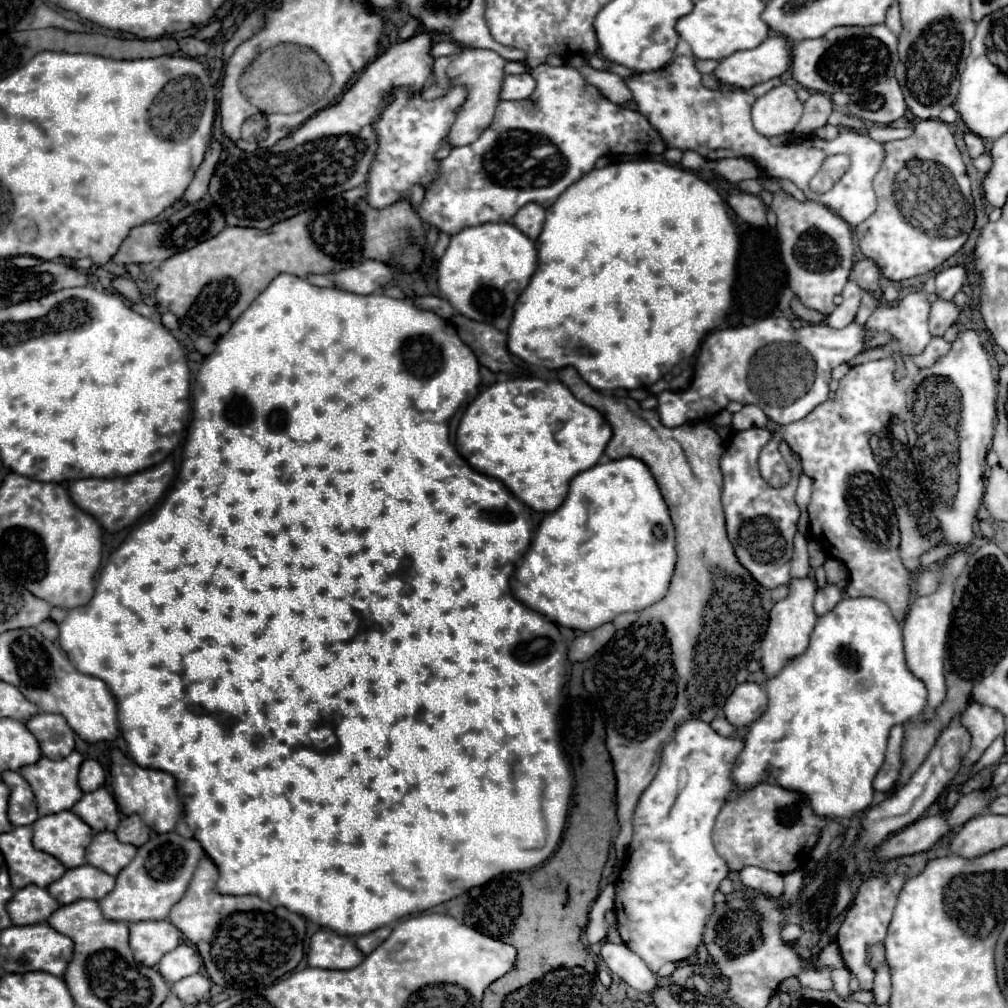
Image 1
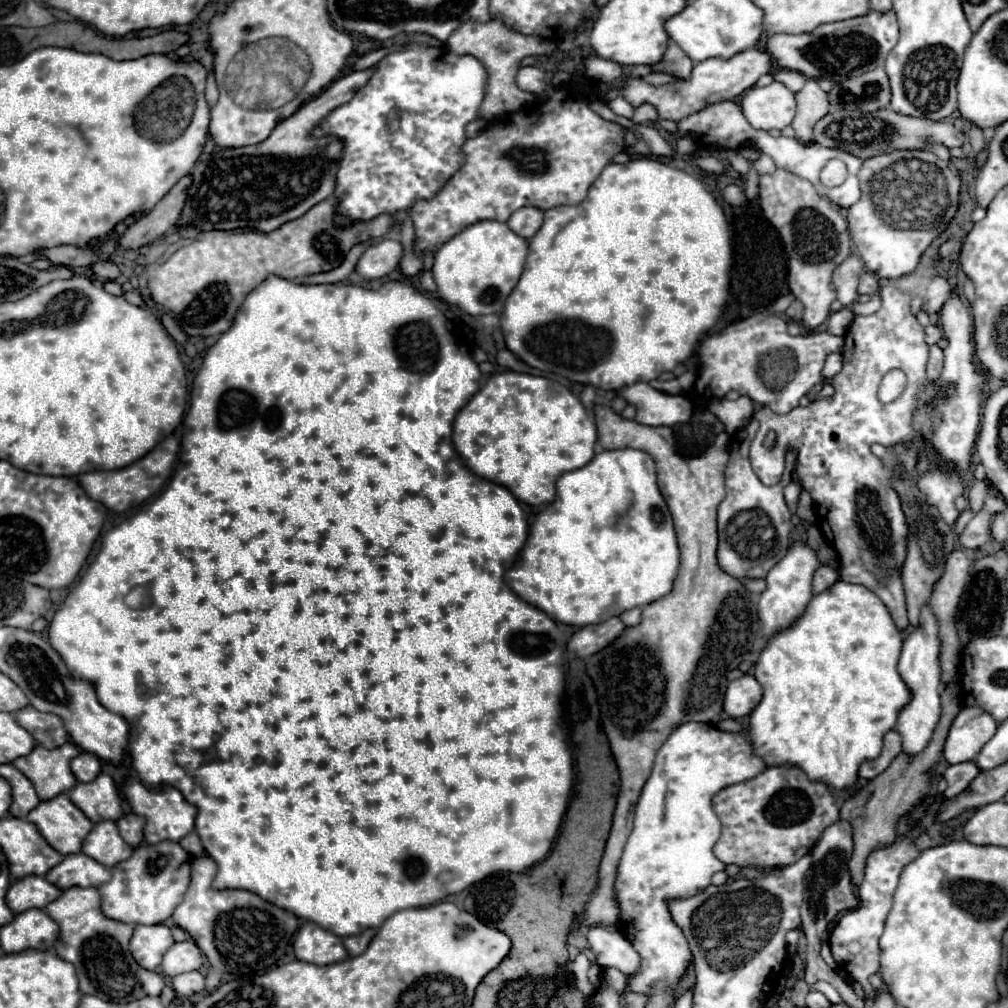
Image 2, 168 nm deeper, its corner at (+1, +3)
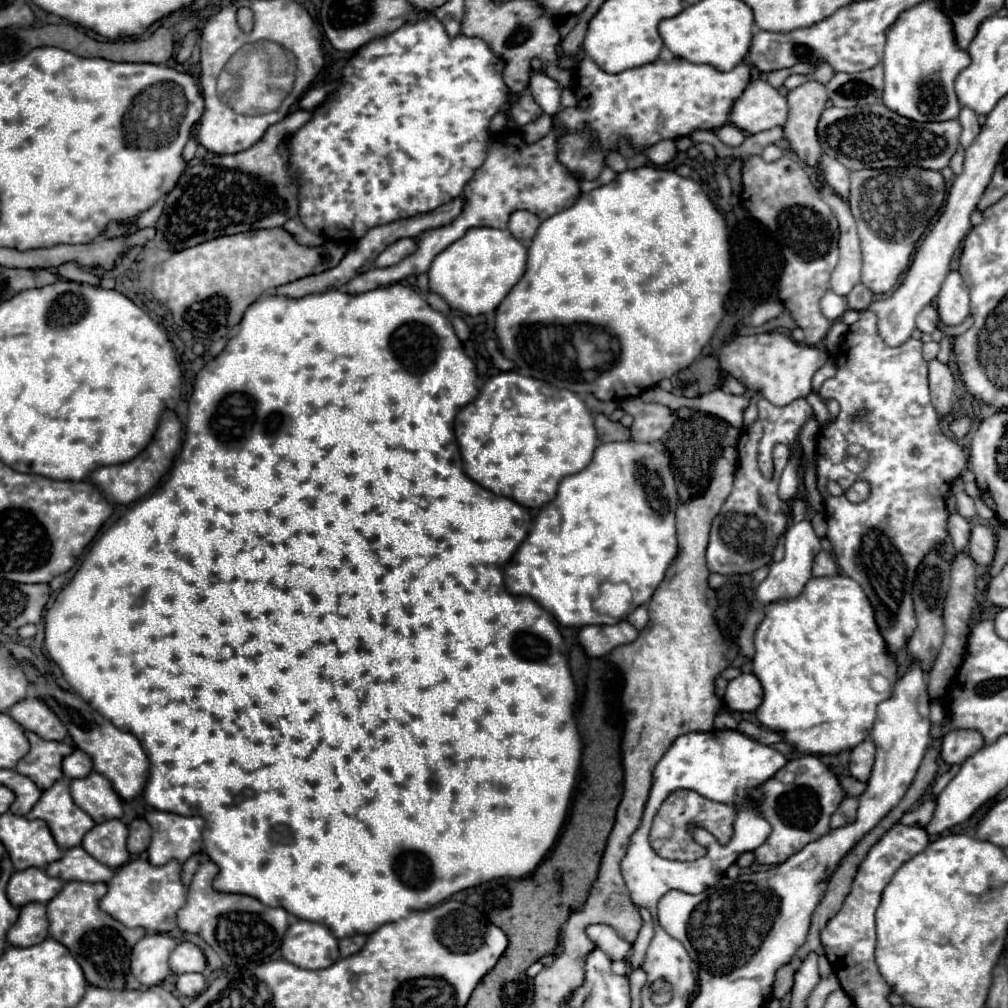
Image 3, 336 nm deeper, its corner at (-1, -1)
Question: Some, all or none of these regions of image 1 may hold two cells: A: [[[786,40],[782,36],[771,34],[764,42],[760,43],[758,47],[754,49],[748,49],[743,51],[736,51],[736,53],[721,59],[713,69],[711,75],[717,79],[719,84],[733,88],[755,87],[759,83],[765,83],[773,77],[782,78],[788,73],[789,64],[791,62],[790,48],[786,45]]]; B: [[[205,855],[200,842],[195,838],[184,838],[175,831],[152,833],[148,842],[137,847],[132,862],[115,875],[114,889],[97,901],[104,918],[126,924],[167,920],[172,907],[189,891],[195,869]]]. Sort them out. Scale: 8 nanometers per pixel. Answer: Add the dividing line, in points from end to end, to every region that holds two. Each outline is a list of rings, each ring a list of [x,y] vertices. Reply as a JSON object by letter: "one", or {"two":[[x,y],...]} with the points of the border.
{"A":"one","B":"one"}

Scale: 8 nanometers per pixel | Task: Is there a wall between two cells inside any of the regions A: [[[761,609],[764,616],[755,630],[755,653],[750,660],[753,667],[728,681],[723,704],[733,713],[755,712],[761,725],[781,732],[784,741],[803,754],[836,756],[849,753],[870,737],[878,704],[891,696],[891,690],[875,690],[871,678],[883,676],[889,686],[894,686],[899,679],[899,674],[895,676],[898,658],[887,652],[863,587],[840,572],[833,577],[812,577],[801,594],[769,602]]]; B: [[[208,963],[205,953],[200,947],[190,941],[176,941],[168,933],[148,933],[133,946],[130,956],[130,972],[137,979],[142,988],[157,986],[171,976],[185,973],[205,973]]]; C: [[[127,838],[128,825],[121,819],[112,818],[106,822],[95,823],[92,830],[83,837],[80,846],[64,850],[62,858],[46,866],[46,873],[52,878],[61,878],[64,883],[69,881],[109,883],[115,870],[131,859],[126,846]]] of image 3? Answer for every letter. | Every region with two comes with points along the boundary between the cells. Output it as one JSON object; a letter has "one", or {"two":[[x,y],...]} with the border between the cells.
{"A":{"two":[[750,669],[758,679],[763,691],[761,702],[754,711]]},"B":{"two":[[178,941],[168,957],[168,966],[172,975]]},"C":{"two":[[80,844],[95,858],[114,870]]}}

